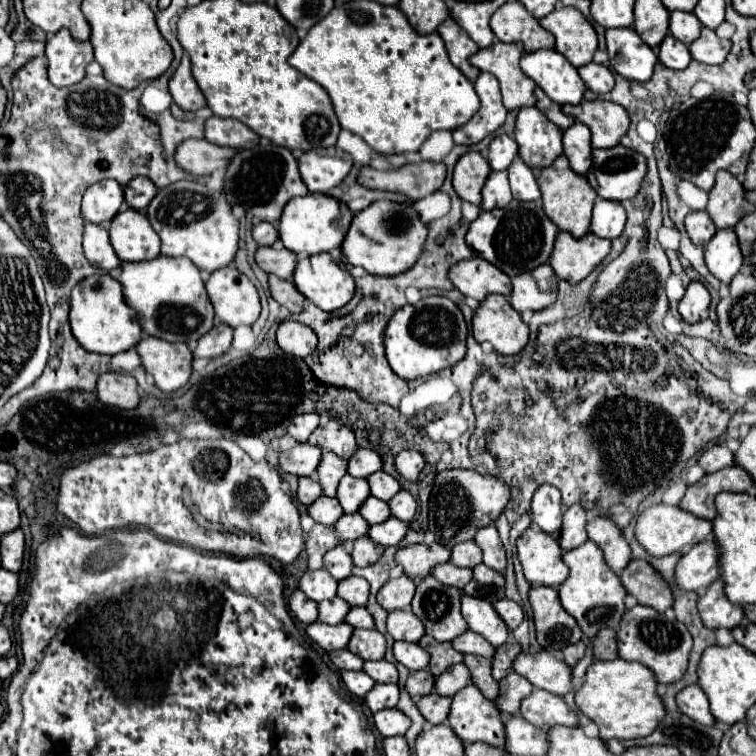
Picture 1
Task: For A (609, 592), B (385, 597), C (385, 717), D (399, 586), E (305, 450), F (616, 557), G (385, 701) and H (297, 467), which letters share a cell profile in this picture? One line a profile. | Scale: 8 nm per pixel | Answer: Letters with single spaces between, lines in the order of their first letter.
A
B D
C
E H
F
G

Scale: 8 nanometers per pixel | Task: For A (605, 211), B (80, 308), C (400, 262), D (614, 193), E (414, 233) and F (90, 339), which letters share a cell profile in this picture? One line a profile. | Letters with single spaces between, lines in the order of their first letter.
A
B F
C E
D

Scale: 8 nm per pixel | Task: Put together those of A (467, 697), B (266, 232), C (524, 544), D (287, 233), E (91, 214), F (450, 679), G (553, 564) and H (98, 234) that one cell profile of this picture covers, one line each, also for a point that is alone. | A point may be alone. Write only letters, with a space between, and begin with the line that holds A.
A
B
C G
D
E
F
H

